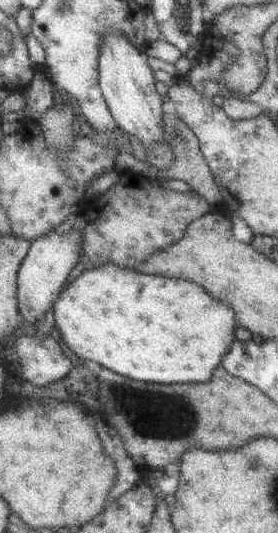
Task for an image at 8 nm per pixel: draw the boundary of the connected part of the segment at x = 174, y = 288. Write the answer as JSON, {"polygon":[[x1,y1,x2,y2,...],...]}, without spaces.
{"polygon":[[112,263,82,271,59,293,52,311,54,326,73,354,143,382,207,382,235,339,236,320,232,308,223,300,217,302,209,298,203,287,181,278,139,274]]}

